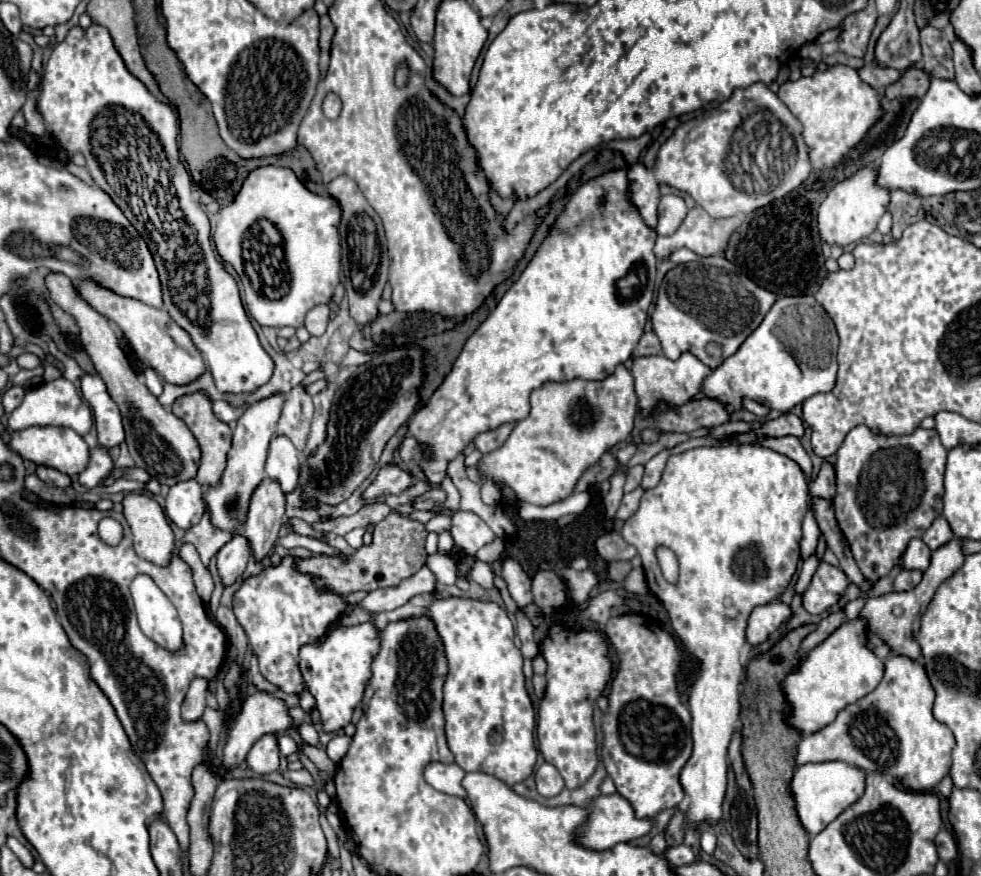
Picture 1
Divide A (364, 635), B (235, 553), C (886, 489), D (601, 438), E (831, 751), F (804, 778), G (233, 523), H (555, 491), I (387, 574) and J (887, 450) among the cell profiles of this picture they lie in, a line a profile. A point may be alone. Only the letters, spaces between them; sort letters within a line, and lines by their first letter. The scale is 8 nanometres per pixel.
A
B
C J
D H
E
F
G
I

